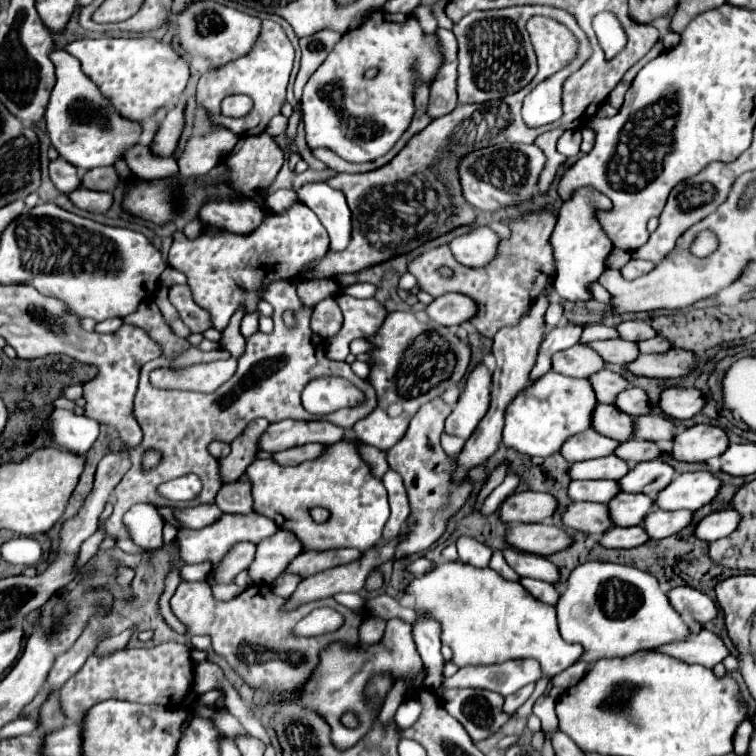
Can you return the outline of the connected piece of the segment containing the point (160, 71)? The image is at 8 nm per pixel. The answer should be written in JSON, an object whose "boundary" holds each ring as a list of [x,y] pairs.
{"boundary":[[[150,35],[135,39],[80,39],[72,41],[66,51],[80,59],[82,71],[104,95],[108,95],[108,99],[112,99],[112,105],[120,109],[120,115],[126,115],[126,119],[132,121],[142,121],[152,115],[156,107],[176,99],[190,77],[188,61],[168,43]]]}

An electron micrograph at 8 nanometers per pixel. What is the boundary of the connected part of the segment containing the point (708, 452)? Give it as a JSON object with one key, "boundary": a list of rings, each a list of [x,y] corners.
{"boundary":[[[696,425],[674,437],[672,457],[678,461],[704,463],[712,457],[720,457],[728,449],[728,435],[714,425]]]}

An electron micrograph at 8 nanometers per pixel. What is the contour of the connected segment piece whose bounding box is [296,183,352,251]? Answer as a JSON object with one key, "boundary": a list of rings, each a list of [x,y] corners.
{"boundary":[[[306,183],[296,193],[326,227],[330,235],[330,249],[346,249],[352,235],[352,223],[344,195],[326,183]]]}

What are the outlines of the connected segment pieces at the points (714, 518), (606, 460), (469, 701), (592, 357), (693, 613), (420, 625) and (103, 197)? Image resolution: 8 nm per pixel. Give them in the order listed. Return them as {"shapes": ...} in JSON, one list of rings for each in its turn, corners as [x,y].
{"shapes":[[[[724,509],[724,511],[716,511],[710,513],[708,517],[704,517],[700,521],[700,525],[696,525],[696,537],[704,539],[704,541],[716,541],[720,537],[730,535],[732,531],[736,531],[738,523],[740,523],[740,513],[736,509]]],[[[616,455],[572,463],[572,479],[616,479],[618,481],[628,471],[630,471],[630,463]]],[[[448,689],[442,705],[464,725],[474,743],[490,737],[508,721],[502,713],[504,697],[486,689]]],[[[576,345],[568,351],[560,351],[560,355],[554,355],[552,369],[568,375],[568,377],[588,377],[604,369],[604,359],[588,345]]],[[[672,587],[666,595],[668,595],[670,605],[682,617],[690,617],[694,621],[700,621],[702,625],[712,621],[718,615],[714,601],[692,587]]],[[[418,617],[418,623],[412,629],[418,653],[426,667],[424,687],[434,691],[442,685],[442,671],[444,671],[444,657],[440,653],[440,625],[432,619]]],[[[80,189],[80,191],[72,191],[70,193],[72,203],[82,209],[82,211],[90,211],[90,213],[108,213],[108,209],[114,203],[114,195],[112,193],[102,193],[102,191],[90,191],[90,189]]]]}

